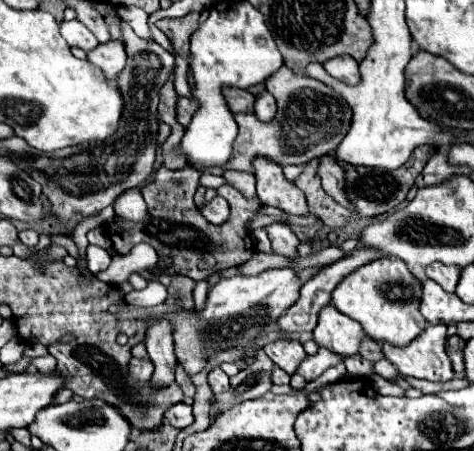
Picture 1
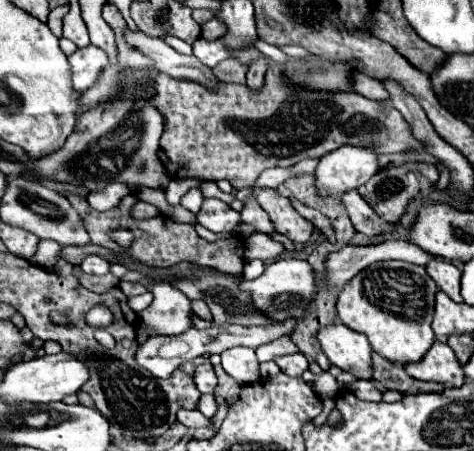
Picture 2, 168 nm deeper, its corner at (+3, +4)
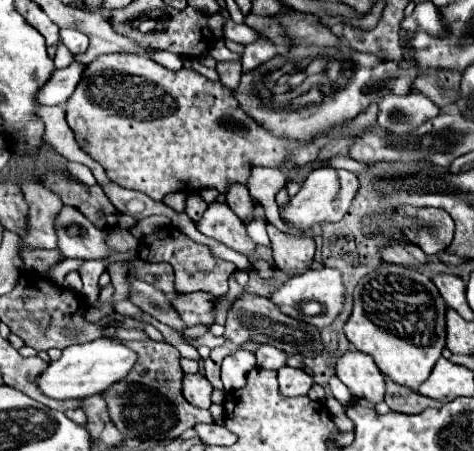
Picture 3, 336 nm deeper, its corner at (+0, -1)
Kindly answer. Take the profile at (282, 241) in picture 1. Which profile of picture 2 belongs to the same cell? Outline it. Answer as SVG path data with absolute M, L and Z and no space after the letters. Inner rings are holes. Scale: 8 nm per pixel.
M252 197L250 201L244 203L244 209L242 209L242 221L256 227L258 231L266 231L266 233L274 233L274 225L268 217L268 213L256 203L256 199Z

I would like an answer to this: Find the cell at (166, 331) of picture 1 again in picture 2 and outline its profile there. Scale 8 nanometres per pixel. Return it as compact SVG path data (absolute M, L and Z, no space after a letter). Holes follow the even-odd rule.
M153 284L150 287L150 293L154 295L154 305L150 305L148 309L144 309L138 317L142 319L142 323L152 329L156 335L180 335L184 333L188 327L192 327L190 321L190 299L176 287L171 284Z

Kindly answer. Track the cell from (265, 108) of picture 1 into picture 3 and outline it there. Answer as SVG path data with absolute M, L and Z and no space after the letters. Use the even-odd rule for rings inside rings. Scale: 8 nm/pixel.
M259 34L259 38L255 42L251 42L251 44L247 44L243 54L241 54L243 70L247 72L251 68L257 68L259 64L271 60L275 54L277 54L277 46L265 34Z

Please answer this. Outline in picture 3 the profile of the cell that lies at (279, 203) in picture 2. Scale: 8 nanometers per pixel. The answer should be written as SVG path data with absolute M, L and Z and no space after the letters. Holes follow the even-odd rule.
M267 224L271 248L273 248L273 260L275 266L289 276L303 274L309 270L313 256L315 256L315 242L309 236L289 236L279 232L273 224Z

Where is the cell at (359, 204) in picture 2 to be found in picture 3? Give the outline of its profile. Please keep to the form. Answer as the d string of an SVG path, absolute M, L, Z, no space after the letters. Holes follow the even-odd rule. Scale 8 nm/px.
M389 244L381 252L381 258L389 264L401 264L401 266L407 266L407 268L427 264L427 254L415 244Z

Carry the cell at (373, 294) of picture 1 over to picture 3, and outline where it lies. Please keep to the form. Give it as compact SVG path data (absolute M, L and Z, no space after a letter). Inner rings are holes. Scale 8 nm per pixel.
M379 268L363 276L353 292L353 314L345 324L345 336L351 346L363 354L369 354L381 374L391 378L395 384L407 386L419 392L419 386L429 378L435 362L441 358L445 348L445 312L447 306L439 296L439 290L423 272L413 268Z

